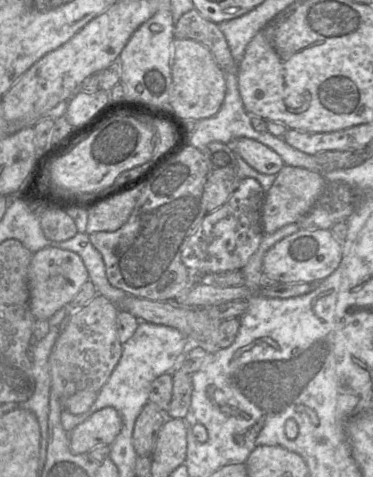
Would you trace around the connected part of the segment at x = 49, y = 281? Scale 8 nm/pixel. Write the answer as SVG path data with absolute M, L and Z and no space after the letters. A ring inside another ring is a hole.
M46 247L33 253L28 268L28 288L29 307L34 318L48 320L56 311L70 303L88 280L88 271L75 252Z

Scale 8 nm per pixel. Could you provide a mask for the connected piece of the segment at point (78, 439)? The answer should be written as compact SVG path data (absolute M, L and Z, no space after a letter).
M103 408L69 432L70 450L73 454L87 454L98 446L111 445L122 426L116 409Z

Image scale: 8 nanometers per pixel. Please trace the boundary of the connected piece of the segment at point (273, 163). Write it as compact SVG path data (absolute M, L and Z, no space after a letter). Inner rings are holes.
M240 137L228 145L261 174L277 175L285 165L278 153L257 140Z

